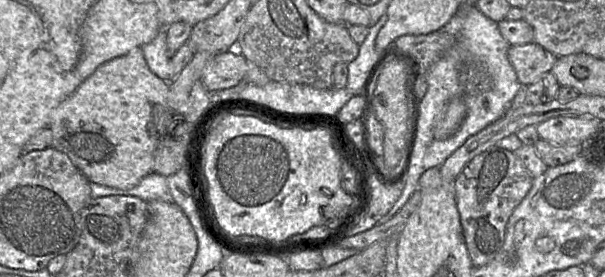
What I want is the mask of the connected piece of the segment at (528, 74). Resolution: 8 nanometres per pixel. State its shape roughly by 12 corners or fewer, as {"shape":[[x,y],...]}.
{"shape":[[532,42],[511,45],[508,58],[528,86],[558,57]]}

